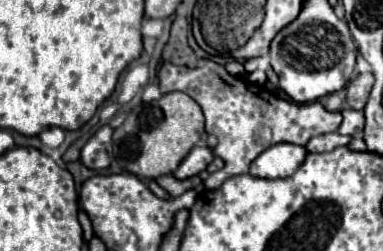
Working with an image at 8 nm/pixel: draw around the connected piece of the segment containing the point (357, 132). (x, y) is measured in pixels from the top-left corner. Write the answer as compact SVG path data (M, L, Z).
M346 107L342 111L342 115L344 115L344 121L342 121L338 133L340 135L350 135L350 137L362 137L362 131L364 131L364 113Z

